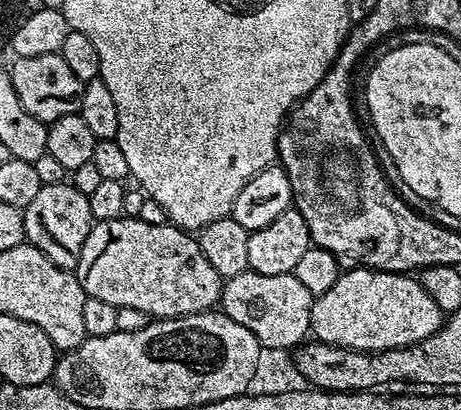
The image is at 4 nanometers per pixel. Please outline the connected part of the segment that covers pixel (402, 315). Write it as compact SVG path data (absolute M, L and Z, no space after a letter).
M351 267L338 276L328 293L317 296L310 310L310 335L317 342L353 351L387 351L422 343L443 325L444 312L417 278L396 271L375 271L373 267Z

